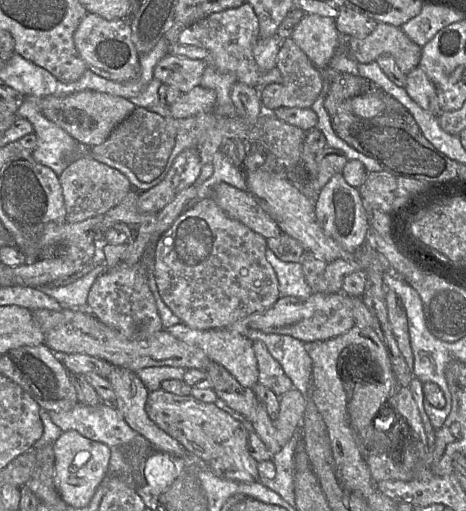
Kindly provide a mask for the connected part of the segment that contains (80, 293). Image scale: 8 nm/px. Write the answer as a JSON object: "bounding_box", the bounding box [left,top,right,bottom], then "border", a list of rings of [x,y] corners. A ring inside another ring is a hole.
{"bounding_box":[40,262,109,310],"border":[[[102,262],[85,276],[64,286],[43,286],[40,290],[55,299],[62,309],[87,310],[87,298],[95,280],[109,269]]]}

